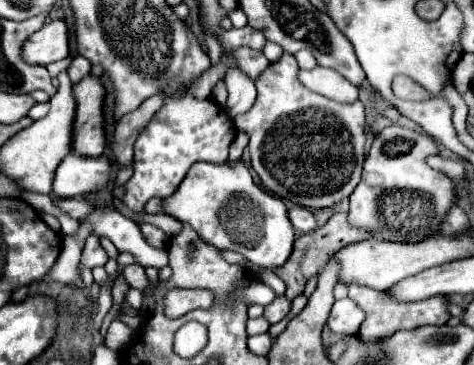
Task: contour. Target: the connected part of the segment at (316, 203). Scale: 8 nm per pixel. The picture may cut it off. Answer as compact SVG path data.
M285 53L281 61L269 65L255 81L257 87L255 105L251 107L251 111L235 117L233 123L239 131L245 131L251 137L249 141L251 165L259 175L261 185L267 191L307 209L325 209L349 197L357 187L357 183L361 181L363 145L365 145L365 107L361 101L343 105L309 91L299 83L297 71L299 71L297 59L289 53Z

